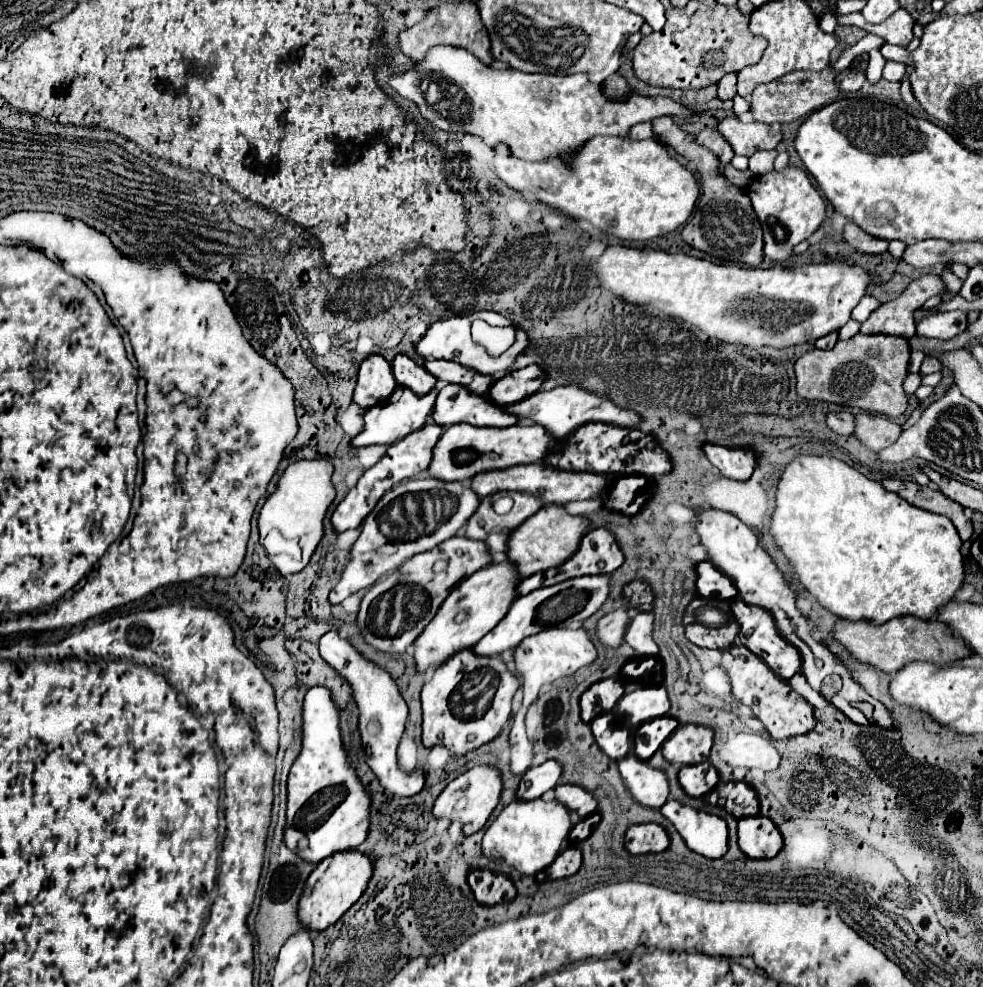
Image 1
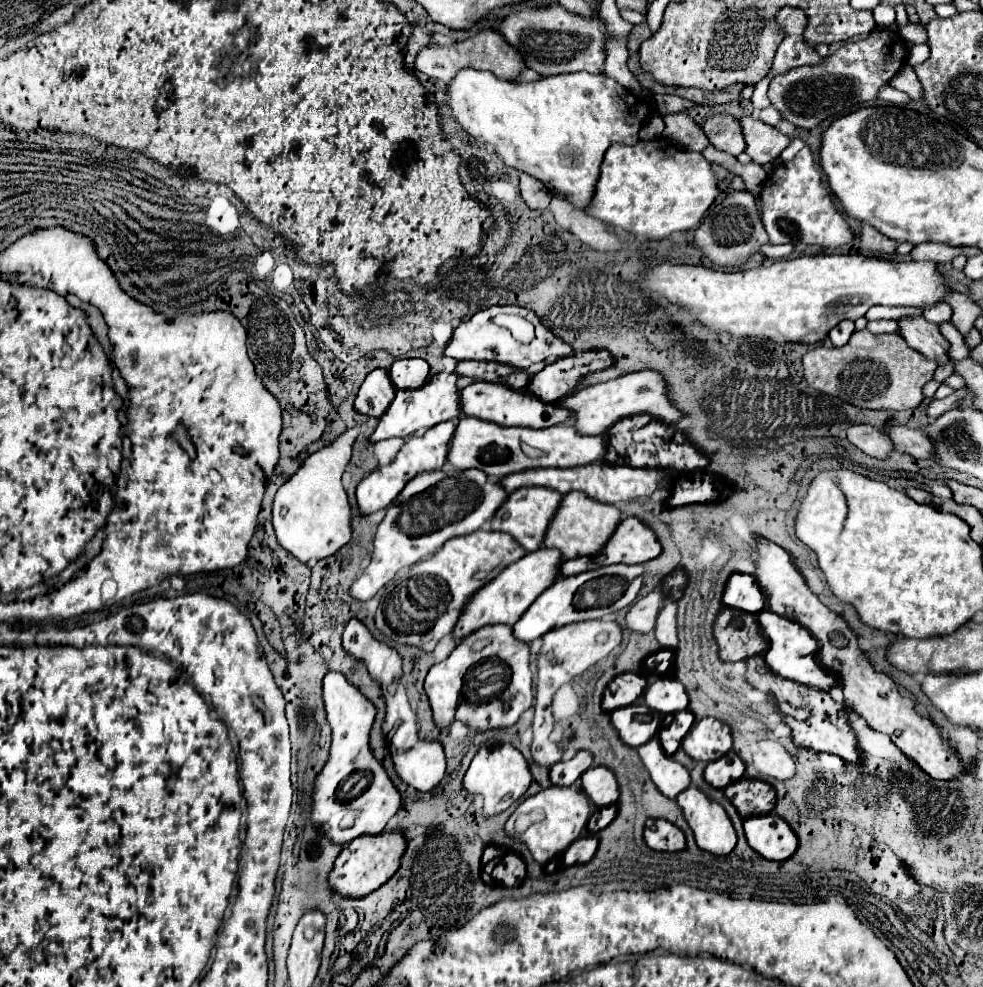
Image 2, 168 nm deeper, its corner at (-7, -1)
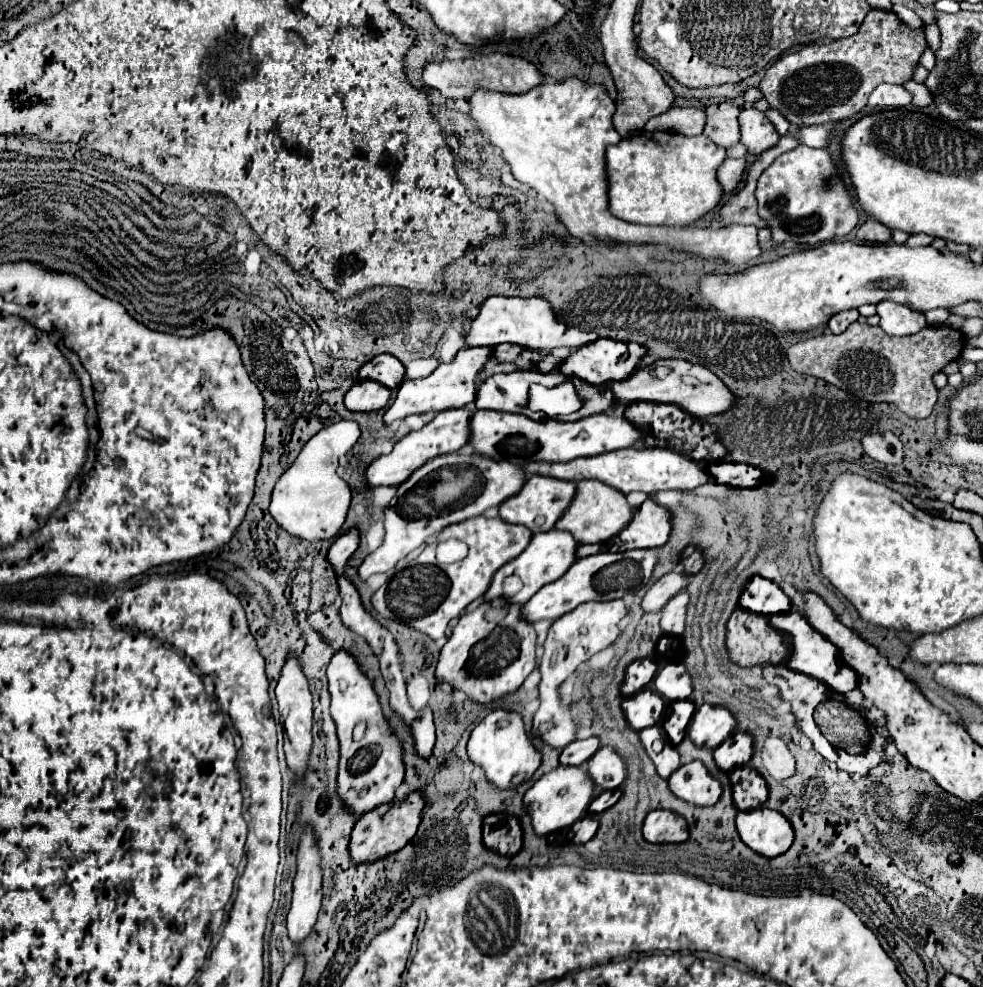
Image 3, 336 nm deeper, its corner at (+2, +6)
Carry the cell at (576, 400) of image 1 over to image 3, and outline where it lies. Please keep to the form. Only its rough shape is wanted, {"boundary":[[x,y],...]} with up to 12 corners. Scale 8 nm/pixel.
{"boundary":[[668,359],[666,379],[638,367],[610,381],[610,411],[632,401],[672,403],[692,417],[734,403],[706,367]]}

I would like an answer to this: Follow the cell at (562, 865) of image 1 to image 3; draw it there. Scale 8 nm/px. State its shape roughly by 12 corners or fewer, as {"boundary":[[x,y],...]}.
{"boundary":[[582,817],[572,825],[572,841],[584,845],[594,837],[598,819]]}

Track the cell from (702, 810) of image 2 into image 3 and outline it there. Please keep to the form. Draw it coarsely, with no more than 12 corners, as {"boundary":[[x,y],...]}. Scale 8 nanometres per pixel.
{"boundary":[[700,761],[676,769],[668,787],[690,805],[714,805],[720,783]]}

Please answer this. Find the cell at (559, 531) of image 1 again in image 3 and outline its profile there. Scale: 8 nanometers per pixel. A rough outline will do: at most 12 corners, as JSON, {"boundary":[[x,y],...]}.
{"boundary":[[584,479],[556,529],[604,543],[632,519],[620,491]]}

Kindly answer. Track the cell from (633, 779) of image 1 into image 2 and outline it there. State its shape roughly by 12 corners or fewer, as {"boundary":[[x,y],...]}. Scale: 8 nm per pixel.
{"boundary":[[657,738],[637,750],[653,784],[675,798],[689,770],[667,756]]}

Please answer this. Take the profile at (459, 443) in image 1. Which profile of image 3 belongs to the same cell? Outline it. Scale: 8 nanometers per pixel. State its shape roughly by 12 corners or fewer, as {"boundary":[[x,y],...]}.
{"boundary":[[478,409],[468,445],[524,467],[642,441],[620,411],[532,421]]}

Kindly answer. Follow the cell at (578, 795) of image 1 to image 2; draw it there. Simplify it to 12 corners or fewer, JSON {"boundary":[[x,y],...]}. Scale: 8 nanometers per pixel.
{"boundary":[[607,766],[581,776],[581,788],[595,806],[619,798],[619,784]]}

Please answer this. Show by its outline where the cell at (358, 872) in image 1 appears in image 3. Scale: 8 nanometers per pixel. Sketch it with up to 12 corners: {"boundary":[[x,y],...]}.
{"boundary":[[420,793],[364,813],[350,835],[352,865],[400,851],[416,833]]}

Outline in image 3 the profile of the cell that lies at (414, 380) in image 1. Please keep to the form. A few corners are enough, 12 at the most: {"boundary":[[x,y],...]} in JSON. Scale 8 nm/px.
{"boundary":[[376,355],[360,367],[358,379],[390,389],[406,377],[394,355]]}

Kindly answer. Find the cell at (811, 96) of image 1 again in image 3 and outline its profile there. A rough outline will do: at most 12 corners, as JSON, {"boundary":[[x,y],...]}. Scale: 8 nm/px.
{"boundary":[[872,9],[856,35],[806,45],[760,91],[794,125],[858,115],[912,77],[926,39]]}

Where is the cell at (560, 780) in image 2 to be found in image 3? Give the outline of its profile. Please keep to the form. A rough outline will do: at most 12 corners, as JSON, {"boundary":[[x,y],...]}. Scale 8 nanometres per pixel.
{"boundary":[[598,737],[572,741],[560,753],[560,765],[582,765],[600,747]]}

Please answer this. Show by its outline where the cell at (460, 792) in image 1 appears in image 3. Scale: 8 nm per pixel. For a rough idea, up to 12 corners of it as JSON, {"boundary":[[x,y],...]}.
{"boundary":[[504,709],[472,731],[468,757],[498,789],[528,781],[540,753]]}

